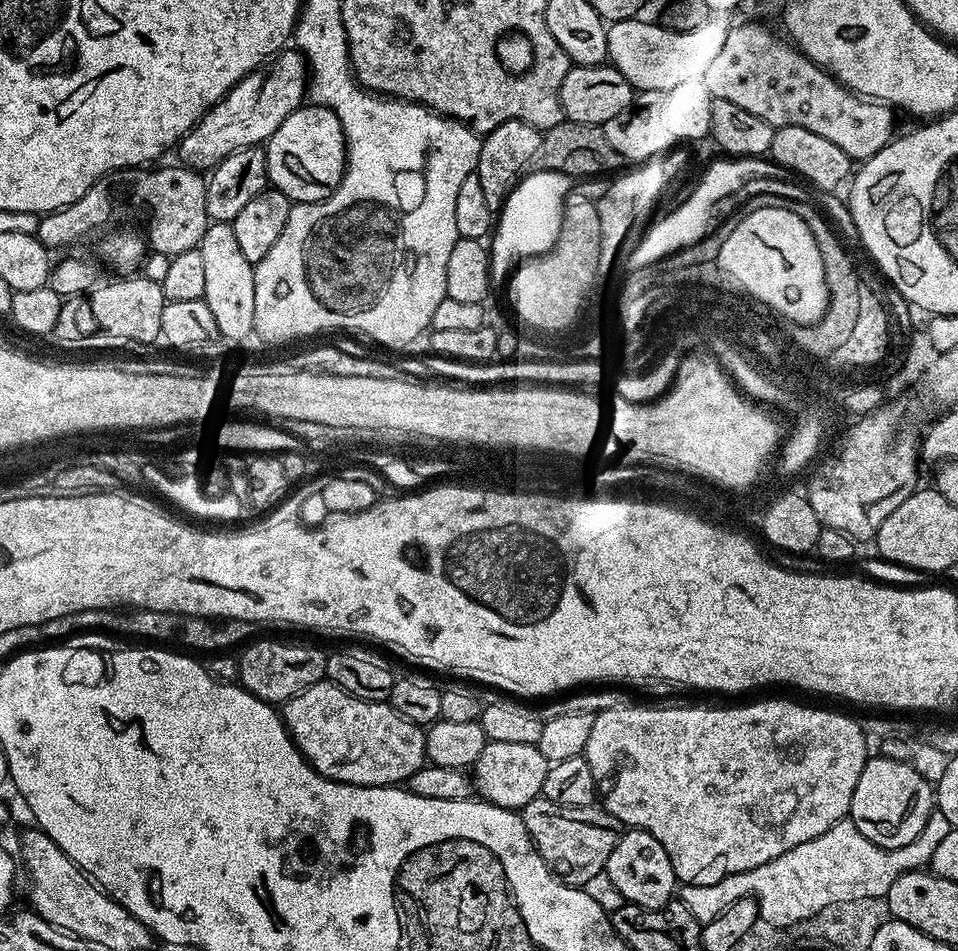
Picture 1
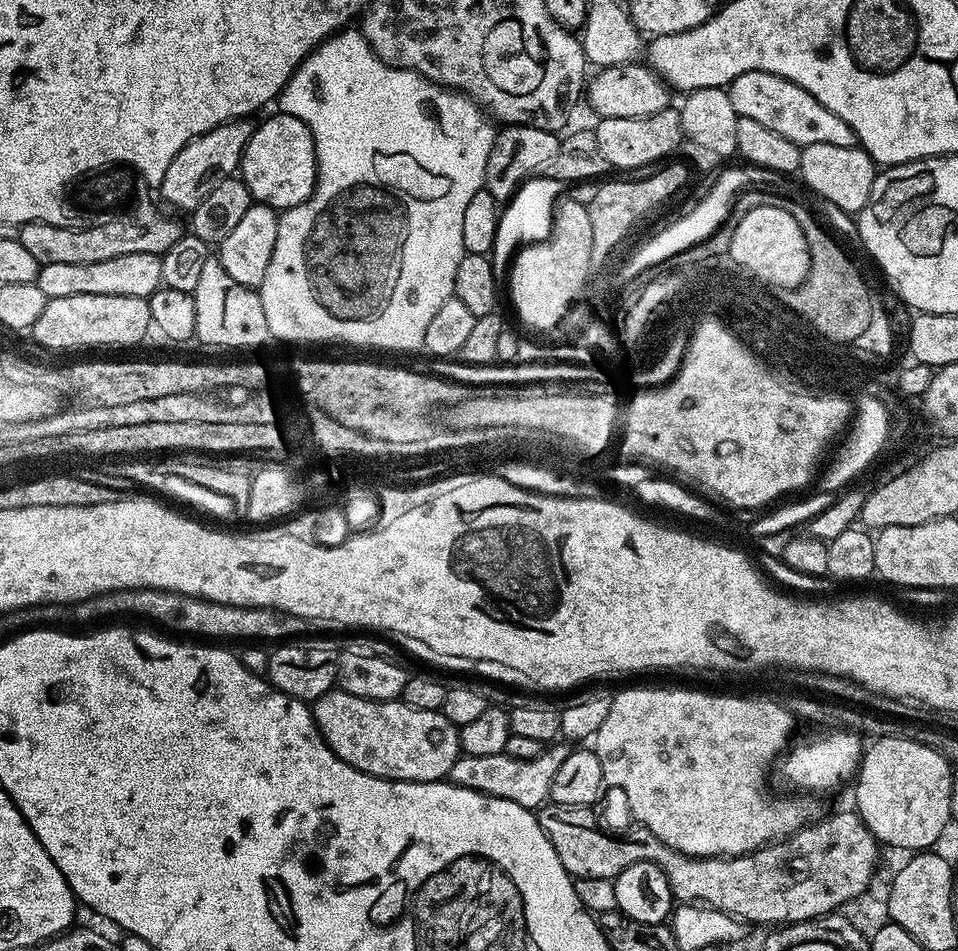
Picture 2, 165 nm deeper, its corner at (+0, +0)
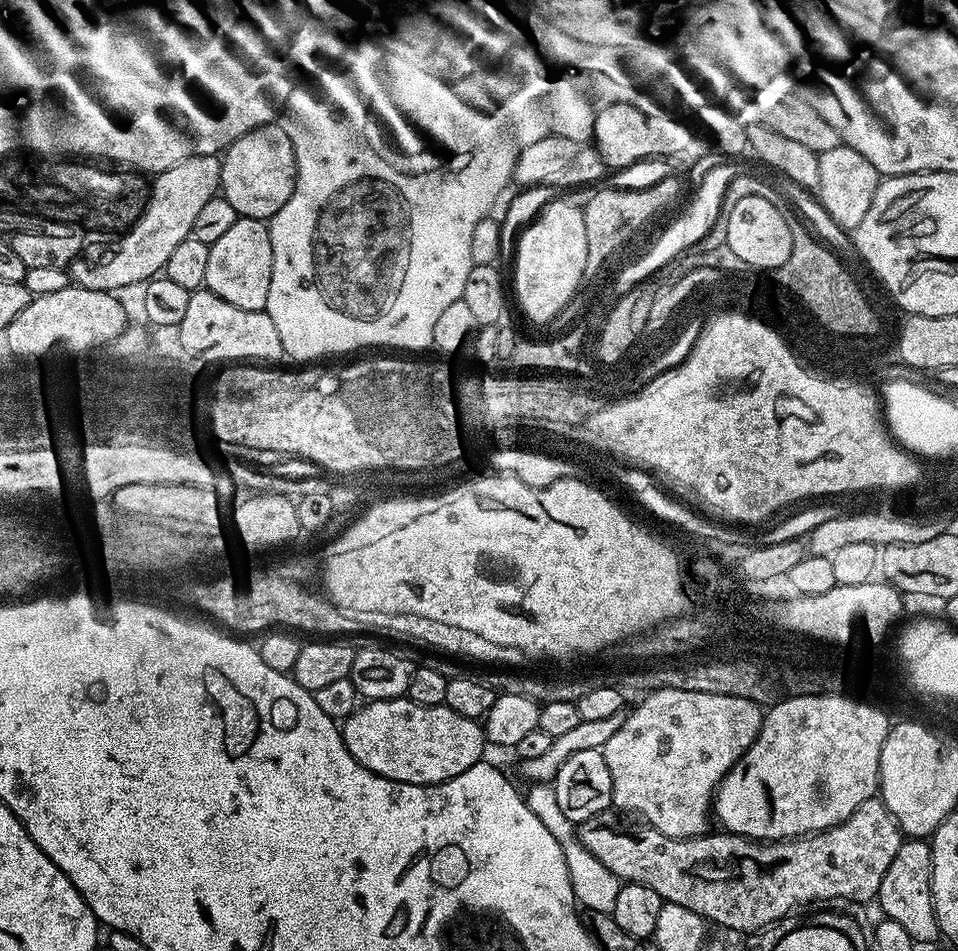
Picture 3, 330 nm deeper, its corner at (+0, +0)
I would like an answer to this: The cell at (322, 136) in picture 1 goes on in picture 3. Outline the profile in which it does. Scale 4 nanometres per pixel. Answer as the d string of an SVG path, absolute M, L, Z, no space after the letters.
M273 122L258 126L246 134L242 134L242 138L238 138L238 142L234 142L229 148L225 148L222 153L220 192L226 198L226 202L230 202L230 206L234 206L237 217L245 216L265 222L271 220L274 214L278 214L278 210L282 210L282 206L286 206L286 202L290 199L290 194L294 190L295 181L296 155L283 123Z

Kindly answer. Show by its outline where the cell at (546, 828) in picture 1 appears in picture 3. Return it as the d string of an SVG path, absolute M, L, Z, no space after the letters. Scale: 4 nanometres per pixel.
M879 798L862 802L862 806L858 806L858 810L854 810L843 824L813 832L811 836L771 842L757 842L731 834L705 834L679 840L651 826L635 828L632 824L619 824L612 815L611 811L602 812L583 820L576 828L576 836L584 849L594 854L610 874L626 884L650 886L650 890L654 890L665 904L686 906L686 910L694 910L694 914L703 916L705 921L721 924L724 930L741 934L758 932L768 924L783 921L787 917L784 915L794 911L799 904L812 904L815 900L853 900L857 906L863 906L876 899L882 877L886 875L890 862L894 862L894 854L898 854L902 843L898 822Z

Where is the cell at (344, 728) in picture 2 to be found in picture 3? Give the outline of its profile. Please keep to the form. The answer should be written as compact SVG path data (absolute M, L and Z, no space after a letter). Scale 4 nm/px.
M407 698L398 700L369 700L361 703L361 708L357 712L352 712L348 716L348 721L343 721L342 735L344 738L344 745L346 750L350 750L350 754L362 766L366 766L374 774L385 776L391 780L397 780L403 784L441 784L443 780L454 778L458 774L462 774L466 770L470 770L470 766L481 763L482 757L480 756L486 749L486 741L484 739L484 729L481 721L471 720L470 718L462 718L462 714L454 714L454 710L444 707L443 704L438 706L418 706L414 701Z

